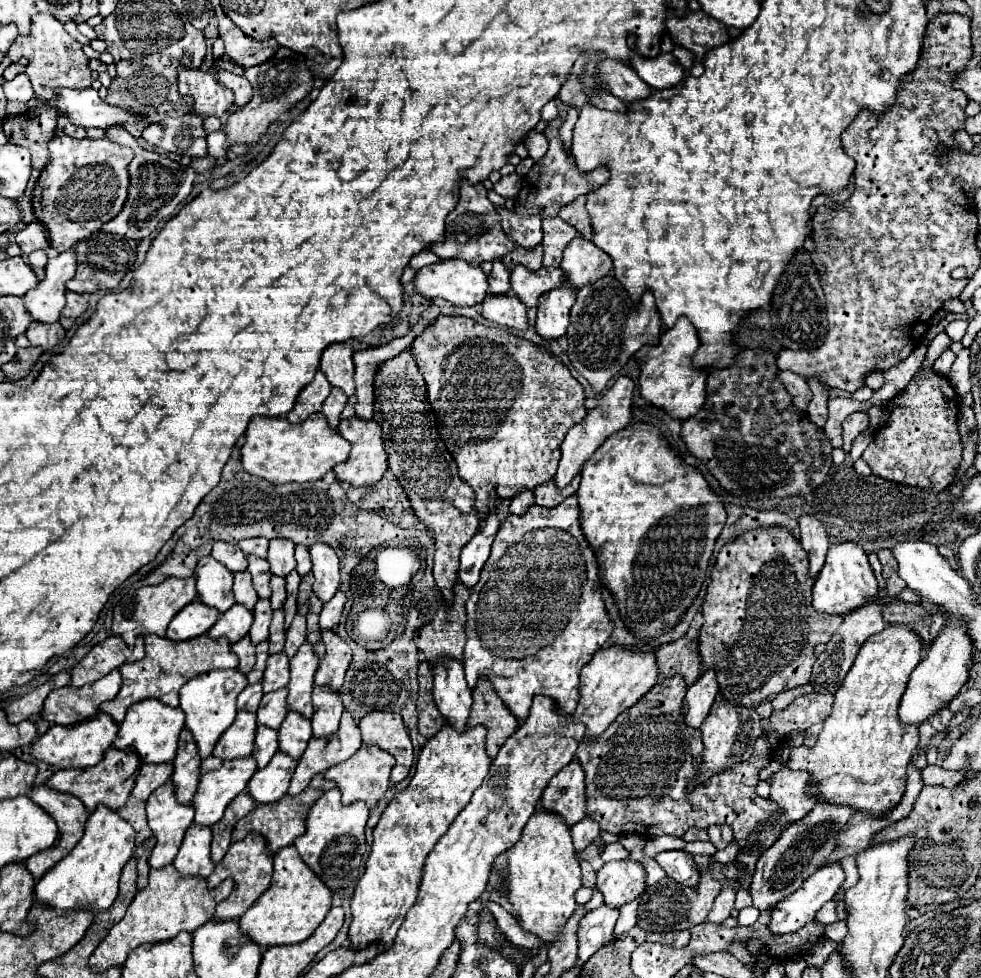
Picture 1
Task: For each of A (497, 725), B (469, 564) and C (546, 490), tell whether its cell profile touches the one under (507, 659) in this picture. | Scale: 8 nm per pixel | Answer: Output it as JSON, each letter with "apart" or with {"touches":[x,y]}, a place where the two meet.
{"A":{"touches":[498,697]},"B":{"touches":[486,560]},"C":{"touches":[556,506]}}

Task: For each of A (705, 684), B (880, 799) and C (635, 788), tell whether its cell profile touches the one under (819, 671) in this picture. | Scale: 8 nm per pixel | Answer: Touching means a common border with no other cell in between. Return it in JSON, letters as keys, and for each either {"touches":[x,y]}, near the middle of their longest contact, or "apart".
{"A":"apart","B":{"touches":[856,656]},"C":{"touches":[824,693]}}

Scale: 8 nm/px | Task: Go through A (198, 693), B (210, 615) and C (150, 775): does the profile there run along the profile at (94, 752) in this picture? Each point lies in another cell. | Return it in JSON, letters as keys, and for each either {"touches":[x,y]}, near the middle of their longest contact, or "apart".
{"A":"apart","B":"apart","C":"apart"}

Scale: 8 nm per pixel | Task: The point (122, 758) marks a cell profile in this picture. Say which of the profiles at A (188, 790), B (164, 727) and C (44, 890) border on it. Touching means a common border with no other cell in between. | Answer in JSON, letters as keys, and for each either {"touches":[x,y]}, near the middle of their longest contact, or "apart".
{"A":"apart","B":{"touches":[130,749]},"C":{"touches":[106,807]}}

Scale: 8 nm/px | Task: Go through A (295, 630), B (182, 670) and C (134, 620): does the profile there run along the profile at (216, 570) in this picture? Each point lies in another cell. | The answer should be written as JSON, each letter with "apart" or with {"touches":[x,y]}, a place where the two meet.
{"A":"apart","B":"apart","C":{"touches":[196,587]}}

